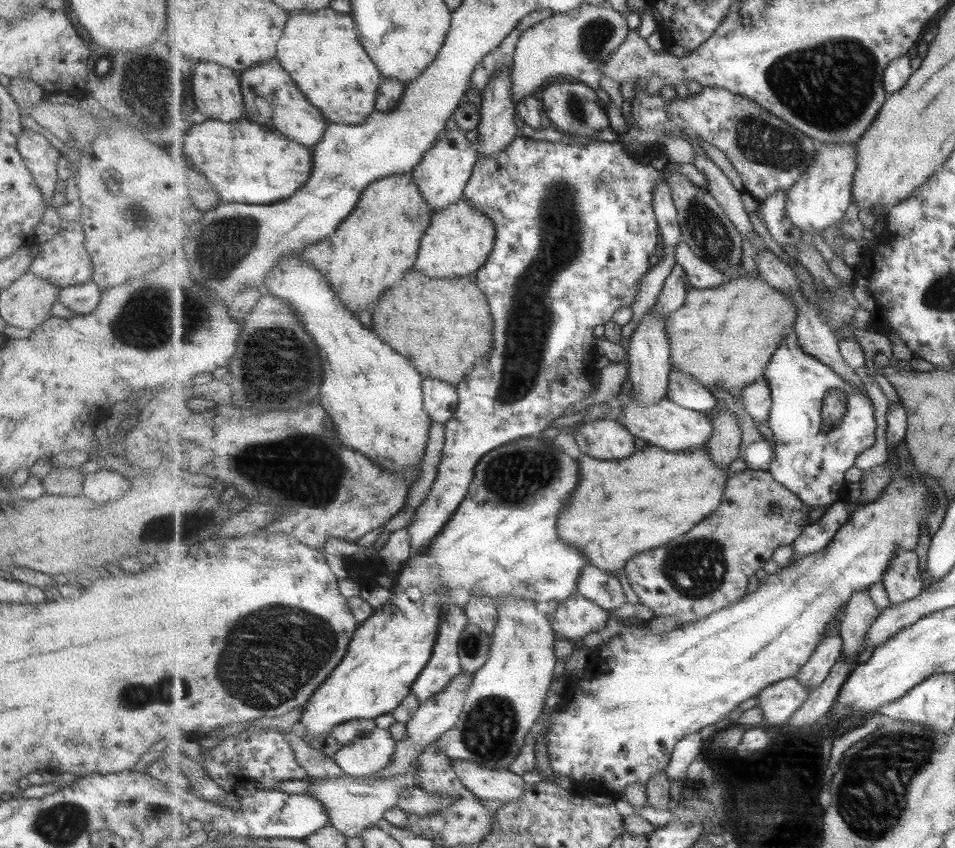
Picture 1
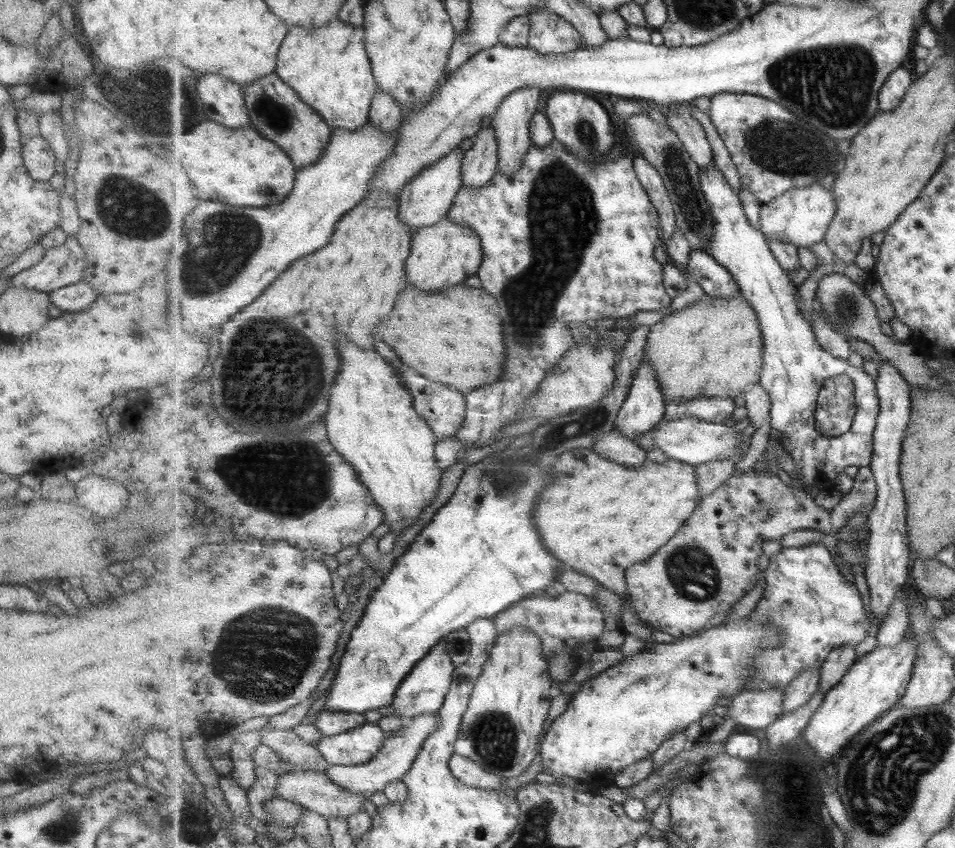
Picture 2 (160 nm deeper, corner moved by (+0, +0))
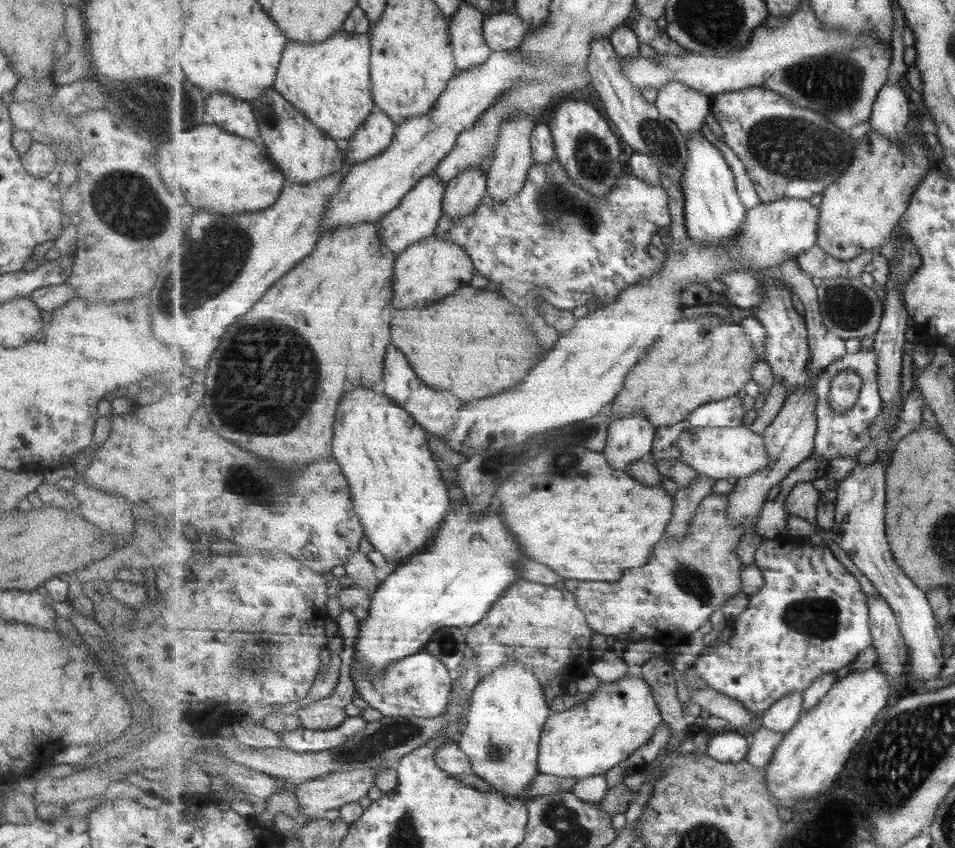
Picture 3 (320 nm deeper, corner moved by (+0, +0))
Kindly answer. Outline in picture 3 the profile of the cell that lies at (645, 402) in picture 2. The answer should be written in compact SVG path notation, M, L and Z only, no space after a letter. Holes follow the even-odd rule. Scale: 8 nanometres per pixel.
M635 411L625 418L611 421L604 451L611 467L623 473L633 462L649 459L654 448L656 428L643 411Z

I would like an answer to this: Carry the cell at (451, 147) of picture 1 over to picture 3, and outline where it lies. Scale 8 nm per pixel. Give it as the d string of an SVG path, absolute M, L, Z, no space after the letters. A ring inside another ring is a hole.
M434 172L423 177L401 204L380 219L378 229L382 243L398 257L416 242L426 240L436 234L440 220L444 217L443 199L447 184L443 184Z

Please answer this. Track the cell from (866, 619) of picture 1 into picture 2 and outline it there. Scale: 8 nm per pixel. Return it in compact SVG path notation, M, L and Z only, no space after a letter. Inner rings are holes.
M850 644L835 649L820 668L818 690L828 693L836 684L839 684L847 671L856 664L858 659L855 659L855 656L857 654Z

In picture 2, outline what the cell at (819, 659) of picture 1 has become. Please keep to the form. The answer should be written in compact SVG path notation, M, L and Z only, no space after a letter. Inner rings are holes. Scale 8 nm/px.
M816 666L804 670L784 690L783 713L795 712L813 698L820 685L820 668L821 666Z

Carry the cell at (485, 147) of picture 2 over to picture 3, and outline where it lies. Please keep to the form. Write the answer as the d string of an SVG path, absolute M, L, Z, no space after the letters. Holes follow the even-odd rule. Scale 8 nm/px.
M472 166L446 186L443 199L444 216L462 218L473 214L487 197L487 174Z

